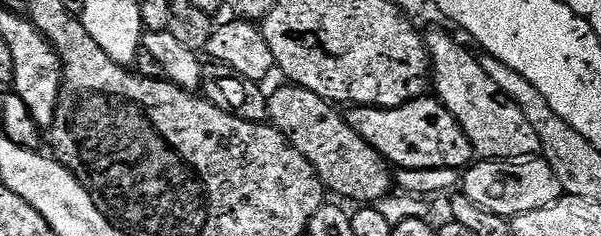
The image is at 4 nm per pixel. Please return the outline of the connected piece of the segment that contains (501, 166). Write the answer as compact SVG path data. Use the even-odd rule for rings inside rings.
M530 157L524 161L478 162L464 172L463 193L483 210L506 217L543 209L563 194L551 165L541 157Z

